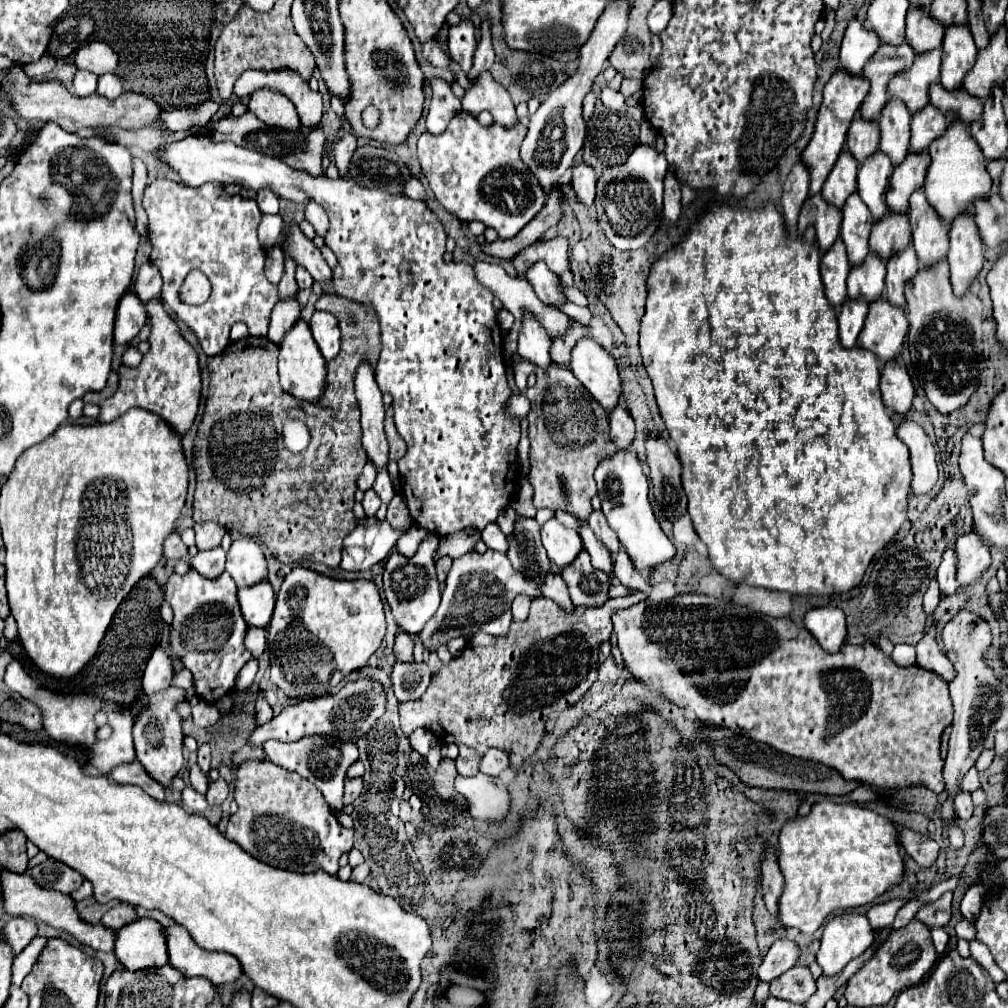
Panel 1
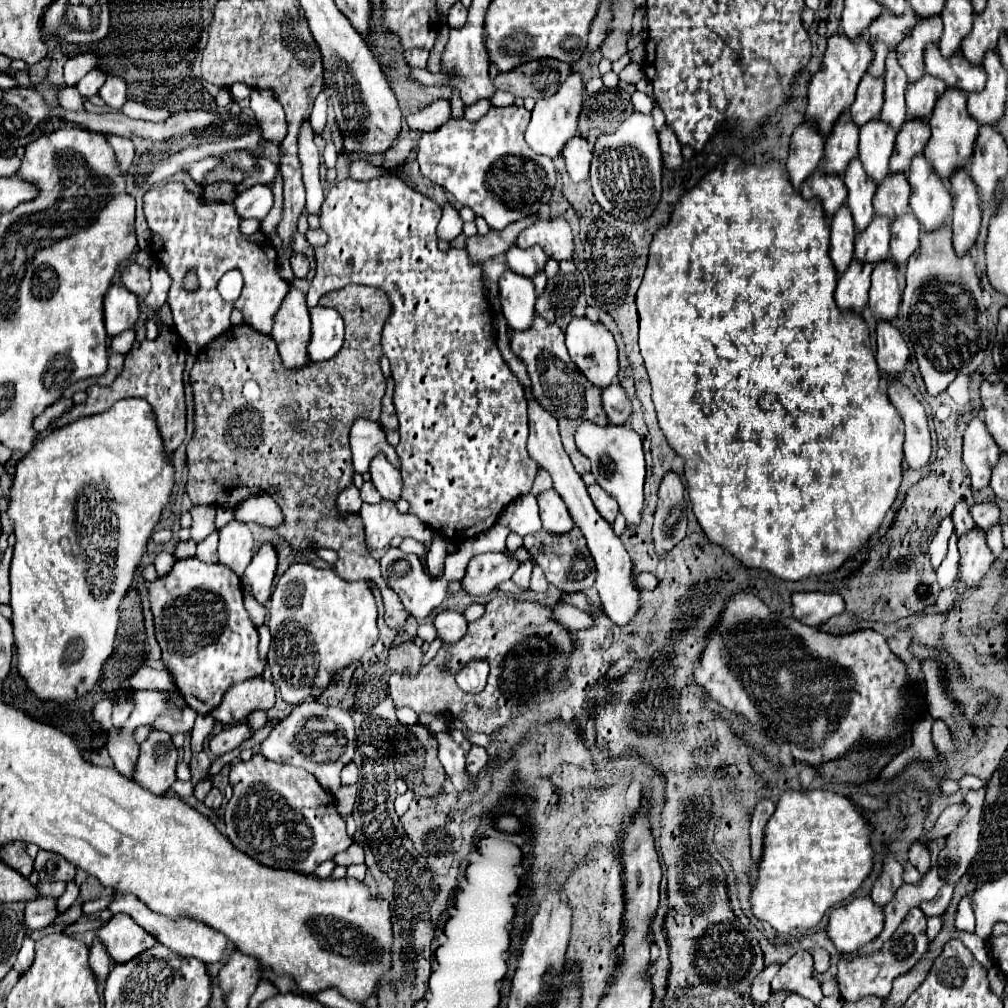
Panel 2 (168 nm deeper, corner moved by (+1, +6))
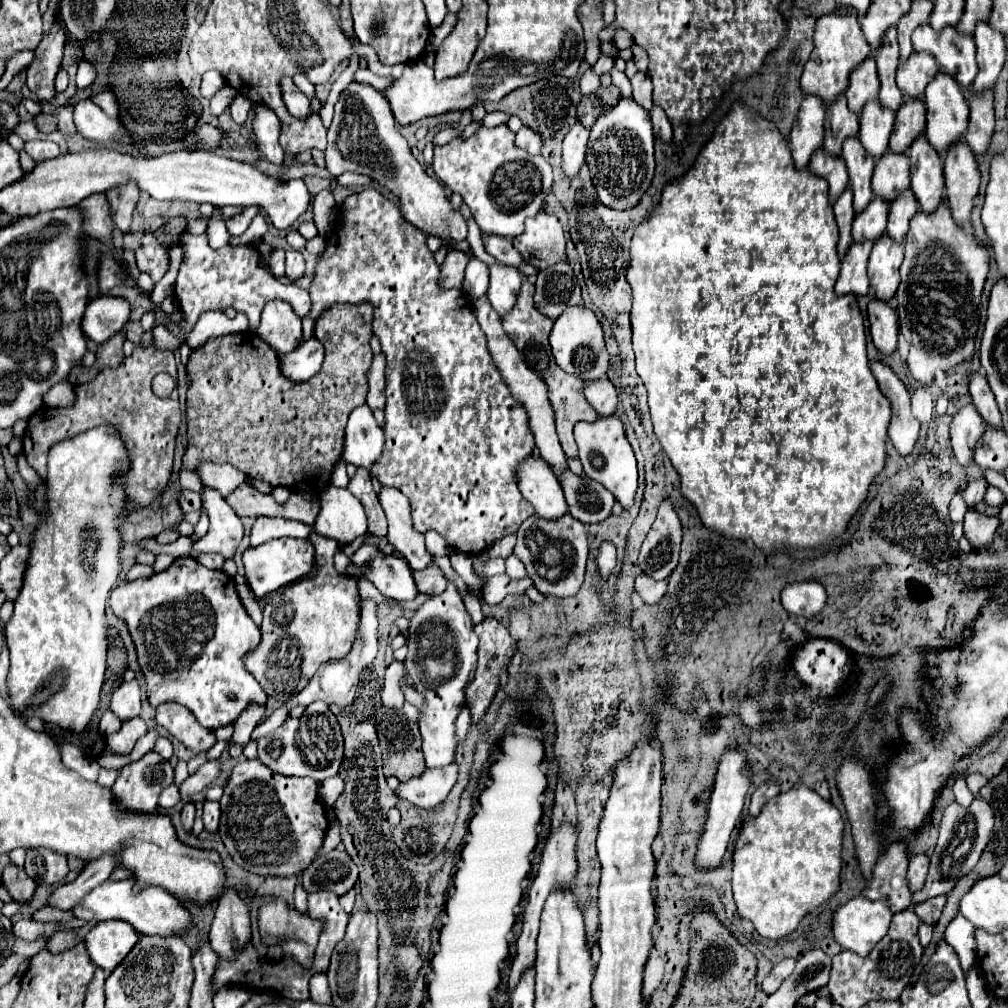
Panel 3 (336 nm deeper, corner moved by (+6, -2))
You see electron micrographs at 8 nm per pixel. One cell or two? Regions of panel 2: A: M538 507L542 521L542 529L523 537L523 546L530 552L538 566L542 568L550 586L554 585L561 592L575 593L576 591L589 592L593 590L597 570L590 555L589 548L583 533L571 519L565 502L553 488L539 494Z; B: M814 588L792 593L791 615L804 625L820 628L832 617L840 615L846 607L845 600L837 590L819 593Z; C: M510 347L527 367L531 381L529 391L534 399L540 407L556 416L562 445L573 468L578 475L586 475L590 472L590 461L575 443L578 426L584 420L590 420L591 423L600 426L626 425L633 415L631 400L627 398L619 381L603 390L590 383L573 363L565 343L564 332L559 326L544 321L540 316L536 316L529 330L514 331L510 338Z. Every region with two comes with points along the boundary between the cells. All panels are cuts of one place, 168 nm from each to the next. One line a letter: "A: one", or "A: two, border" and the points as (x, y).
A: two, border (574, 526), (564, 534), (553, 534), (542, 529)
B: one
C: two, border (602, 390), (601, 406), (610, 423)

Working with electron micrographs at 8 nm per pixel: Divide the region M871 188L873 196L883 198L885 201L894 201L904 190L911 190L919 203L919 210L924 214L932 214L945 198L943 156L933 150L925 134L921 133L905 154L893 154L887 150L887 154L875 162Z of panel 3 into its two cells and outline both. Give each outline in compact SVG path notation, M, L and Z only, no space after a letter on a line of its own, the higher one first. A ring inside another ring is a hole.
M921 133L906 152L910 166L909 190L916 196L919 210L932 214L945 198L943 156L937 154Z
M887 150L887 154L875 162L871 180L873 196L894 201L904 190L909 190L910 178L907 154Z

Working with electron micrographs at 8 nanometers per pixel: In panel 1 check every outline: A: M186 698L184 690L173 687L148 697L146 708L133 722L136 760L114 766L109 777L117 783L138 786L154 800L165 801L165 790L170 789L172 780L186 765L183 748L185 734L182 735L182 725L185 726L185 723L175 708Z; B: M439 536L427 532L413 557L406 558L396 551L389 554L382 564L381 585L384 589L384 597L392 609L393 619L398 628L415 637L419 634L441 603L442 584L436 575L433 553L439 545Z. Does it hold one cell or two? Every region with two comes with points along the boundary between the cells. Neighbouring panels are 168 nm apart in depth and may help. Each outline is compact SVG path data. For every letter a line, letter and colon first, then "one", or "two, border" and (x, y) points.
A: two, border (137, 759), (141, 767), (164, 790)
B: one

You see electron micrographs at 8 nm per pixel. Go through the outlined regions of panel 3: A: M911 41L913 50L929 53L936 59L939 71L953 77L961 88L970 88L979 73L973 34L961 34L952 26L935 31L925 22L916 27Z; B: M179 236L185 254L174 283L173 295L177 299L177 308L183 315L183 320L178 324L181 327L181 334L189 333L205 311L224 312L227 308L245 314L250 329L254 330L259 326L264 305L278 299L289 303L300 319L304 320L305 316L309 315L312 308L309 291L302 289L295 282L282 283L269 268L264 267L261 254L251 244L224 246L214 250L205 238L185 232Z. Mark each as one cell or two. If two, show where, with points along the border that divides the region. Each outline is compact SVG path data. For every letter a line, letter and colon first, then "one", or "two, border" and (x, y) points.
A: one
B: one

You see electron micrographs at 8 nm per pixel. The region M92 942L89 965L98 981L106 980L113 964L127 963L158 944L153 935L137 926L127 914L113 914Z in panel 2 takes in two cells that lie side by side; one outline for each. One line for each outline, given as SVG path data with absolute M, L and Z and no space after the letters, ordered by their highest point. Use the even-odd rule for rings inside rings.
M113 914L110 921L96 932L96 937L105 945L113 964L127 963L158 944L153 935L137 926L127 914Z
M97 937L93 938L92 942L92 946L90 946L89 965L96 980L106 980L113 966L112 957L105 950L105 945Z

